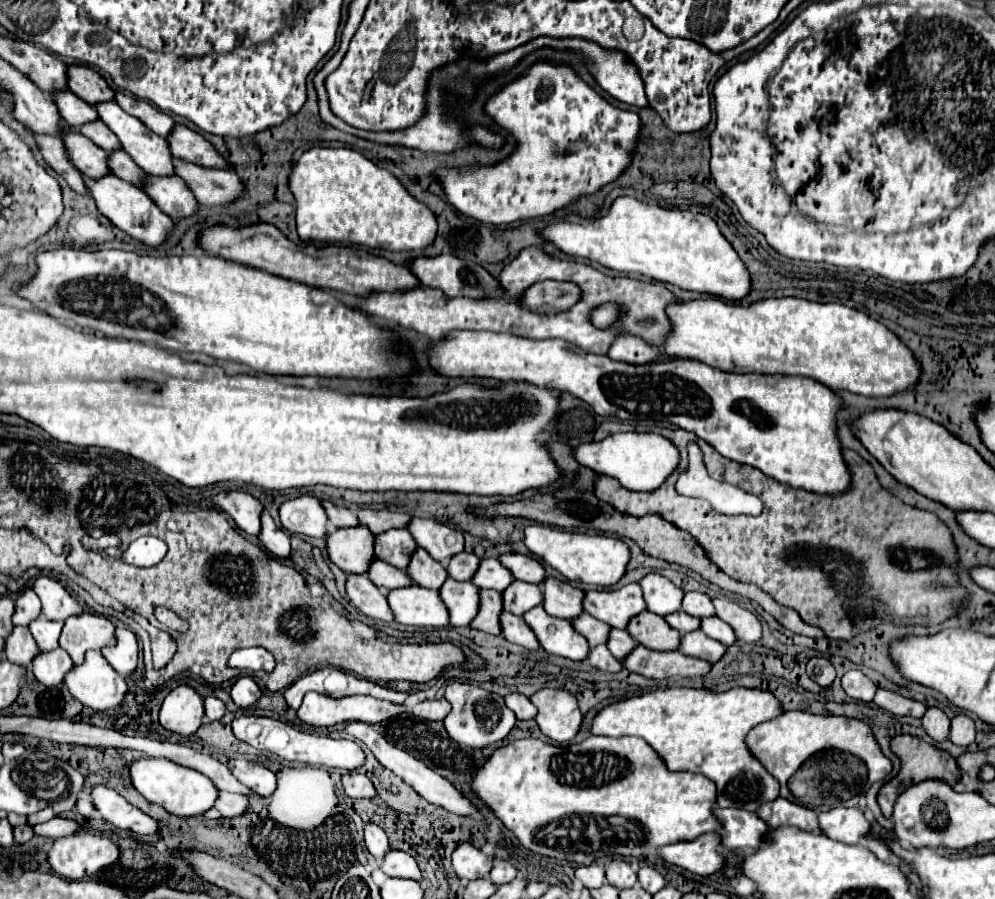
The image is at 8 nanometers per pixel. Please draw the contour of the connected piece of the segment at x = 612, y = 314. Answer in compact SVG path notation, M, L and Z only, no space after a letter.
M604 304L604 306L600 306L600 308L596 308L596 310L592 312L592 322L594 322L596 326L608 328L608 326L616 320L616 316L618 316L618 306L614 306L614 304Z

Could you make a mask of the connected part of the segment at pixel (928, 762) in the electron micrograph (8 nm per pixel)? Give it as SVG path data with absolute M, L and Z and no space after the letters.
M898 734L892 738L892 750L902 760L902 770L896 778L892 778L880 792L878 804L886 818L892 816L892 806L896 802L896 794L900 794L910 784L918 784L928 778L942 778L946 770L944 750L928 744L910 734Z

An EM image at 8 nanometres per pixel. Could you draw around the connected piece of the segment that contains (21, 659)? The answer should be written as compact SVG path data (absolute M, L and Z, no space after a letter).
M14 628L14 632L10 634L10 640L6 640L4 646L4 654L10 662L24 666L26 670L32 668L32 660L40 654L40 648L36 644L36 640L30 636L28 628Z

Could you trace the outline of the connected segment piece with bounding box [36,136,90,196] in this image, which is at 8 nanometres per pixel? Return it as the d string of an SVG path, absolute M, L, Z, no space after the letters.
M36 136L38 140L38 146L42 150L42 156L44 160L68 182L68 186L76 192L76 194L82 194L82 196L90 196L90 190L86 188L86 182L84 182L84 176L82 172L78 172L78 168L72 164L68 152L66 152L66 146L62 142L62 138L58 136Z

